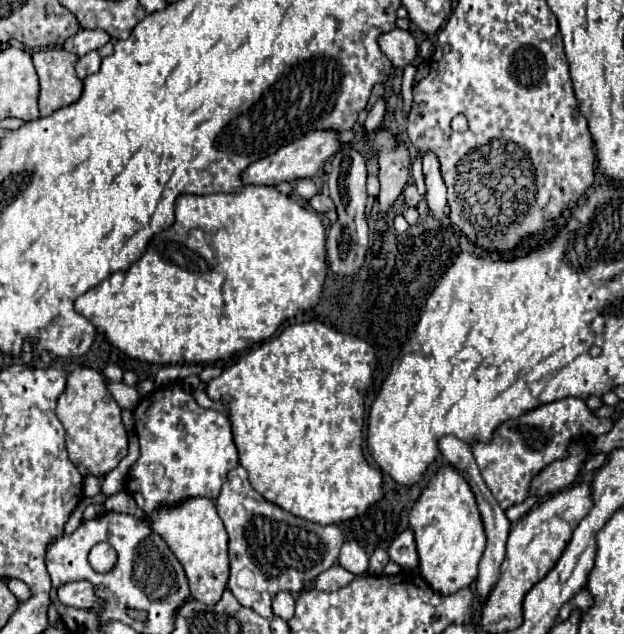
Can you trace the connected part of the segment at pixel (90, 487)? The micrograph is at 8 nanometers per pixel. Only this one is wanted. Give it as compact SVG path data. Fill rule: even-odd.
M86 476L84 478L84 496L96 496L100 492L100 484L102 484L100 478Z

